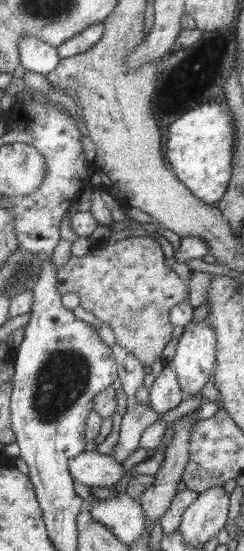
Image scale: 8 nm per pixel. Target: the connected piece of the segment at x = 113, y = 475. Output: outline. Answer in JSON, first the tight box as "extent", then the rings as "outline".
{"extent":[69,450,126,487],"outline":[[[96,450],[84,451],[70,459],[69,471],[75,481],[78,480],[88,487],[113,487],[126,474],[122,462]]]}

